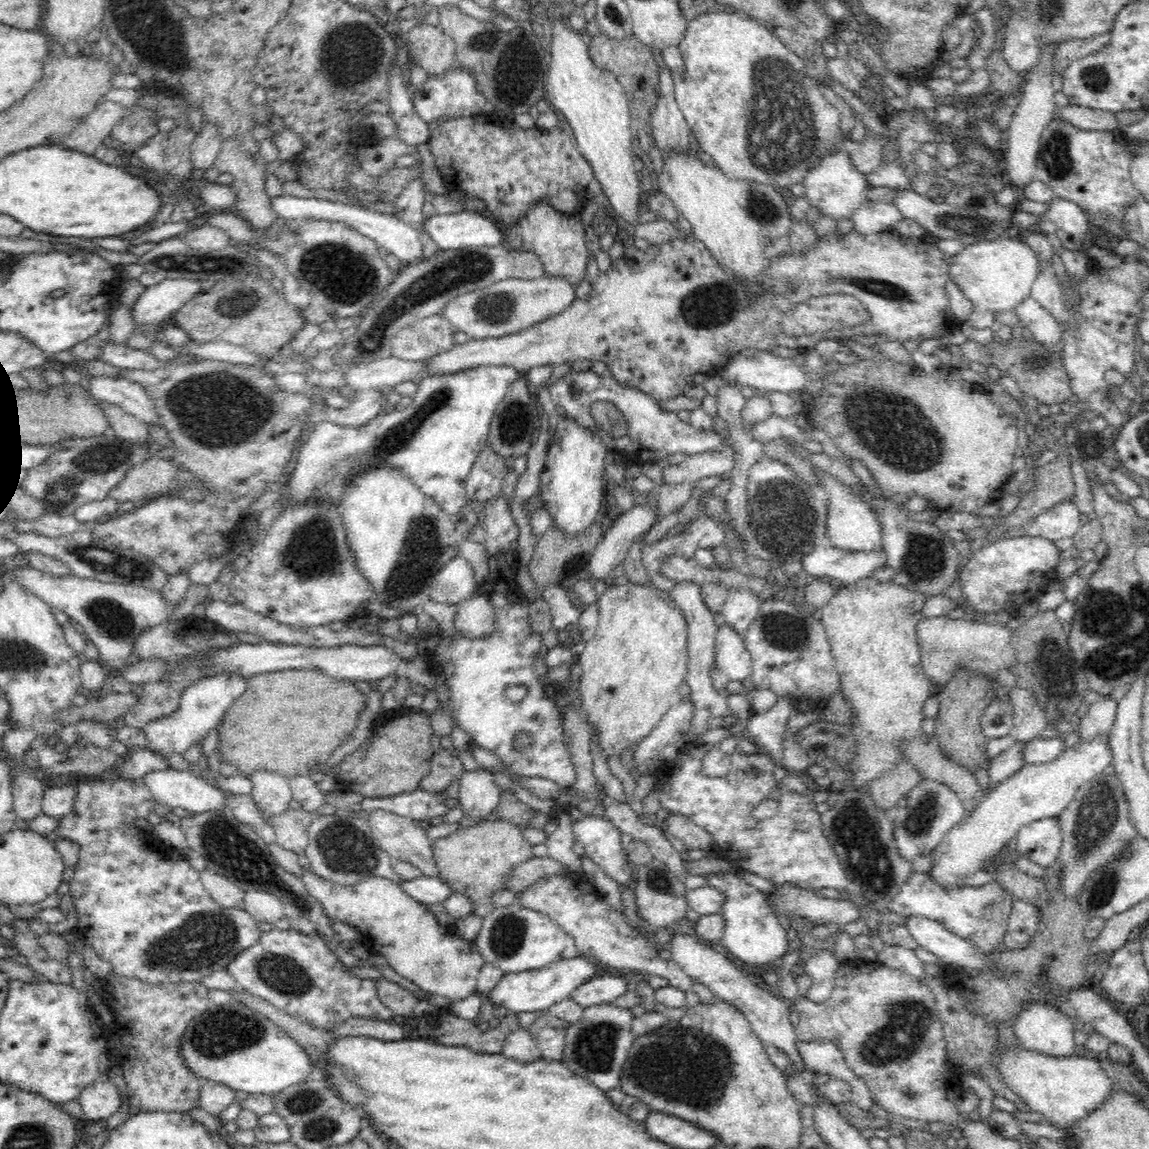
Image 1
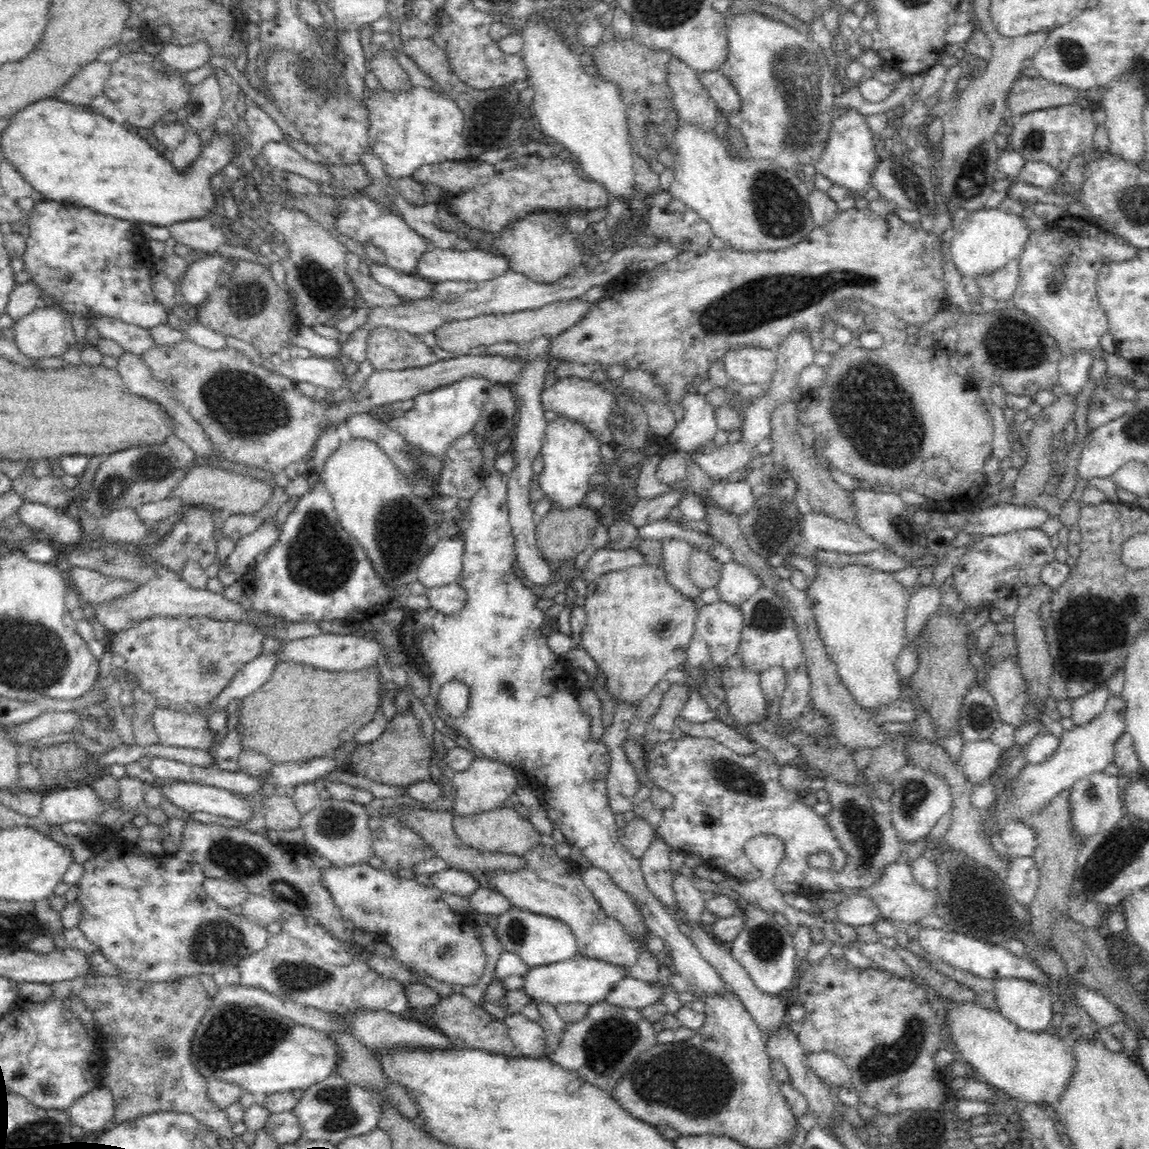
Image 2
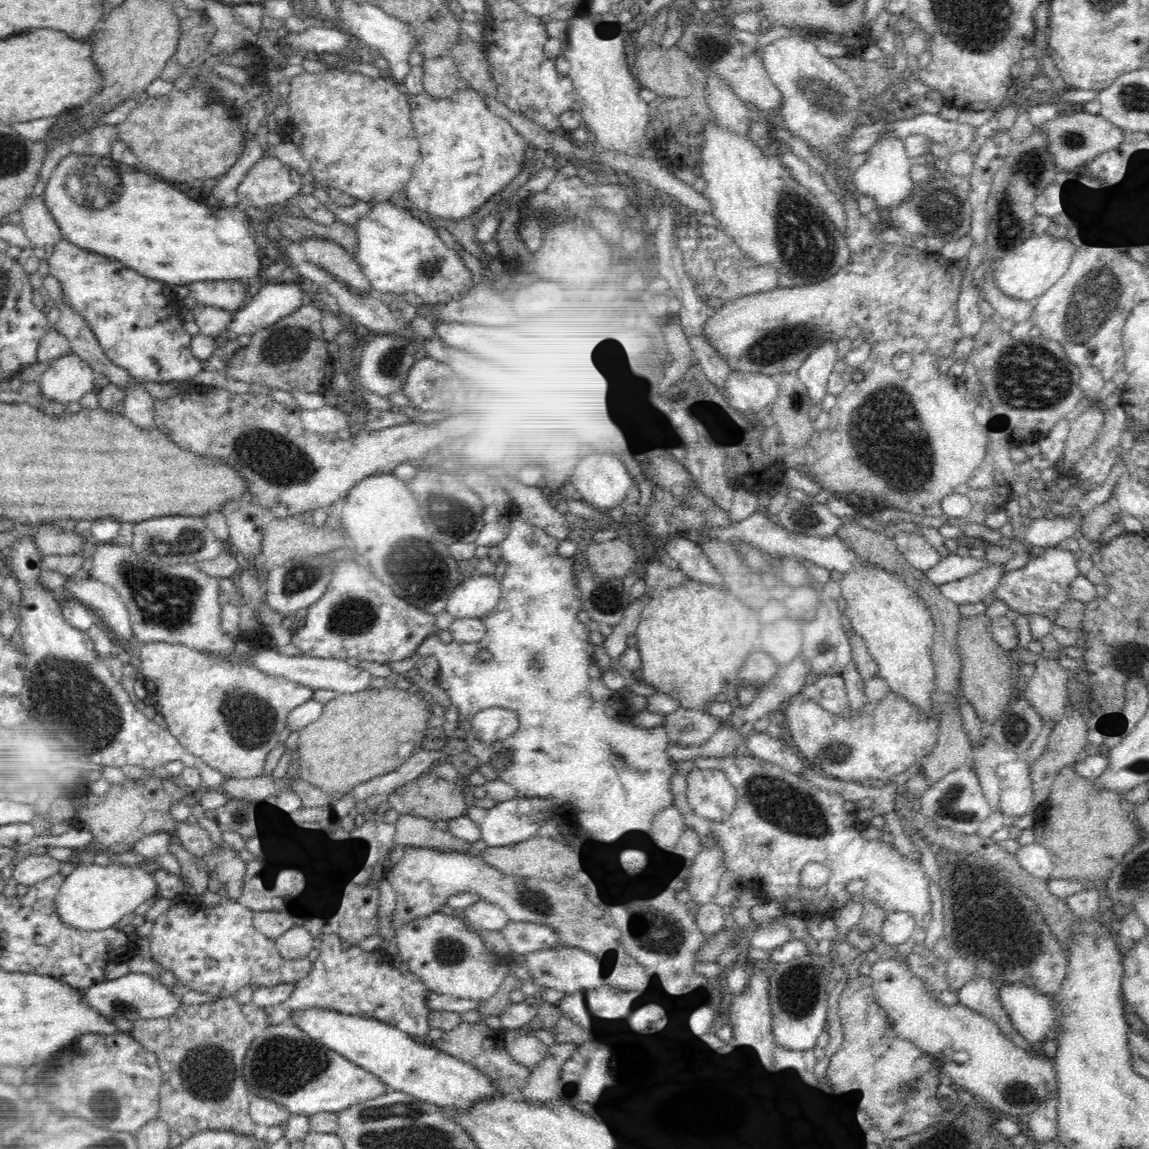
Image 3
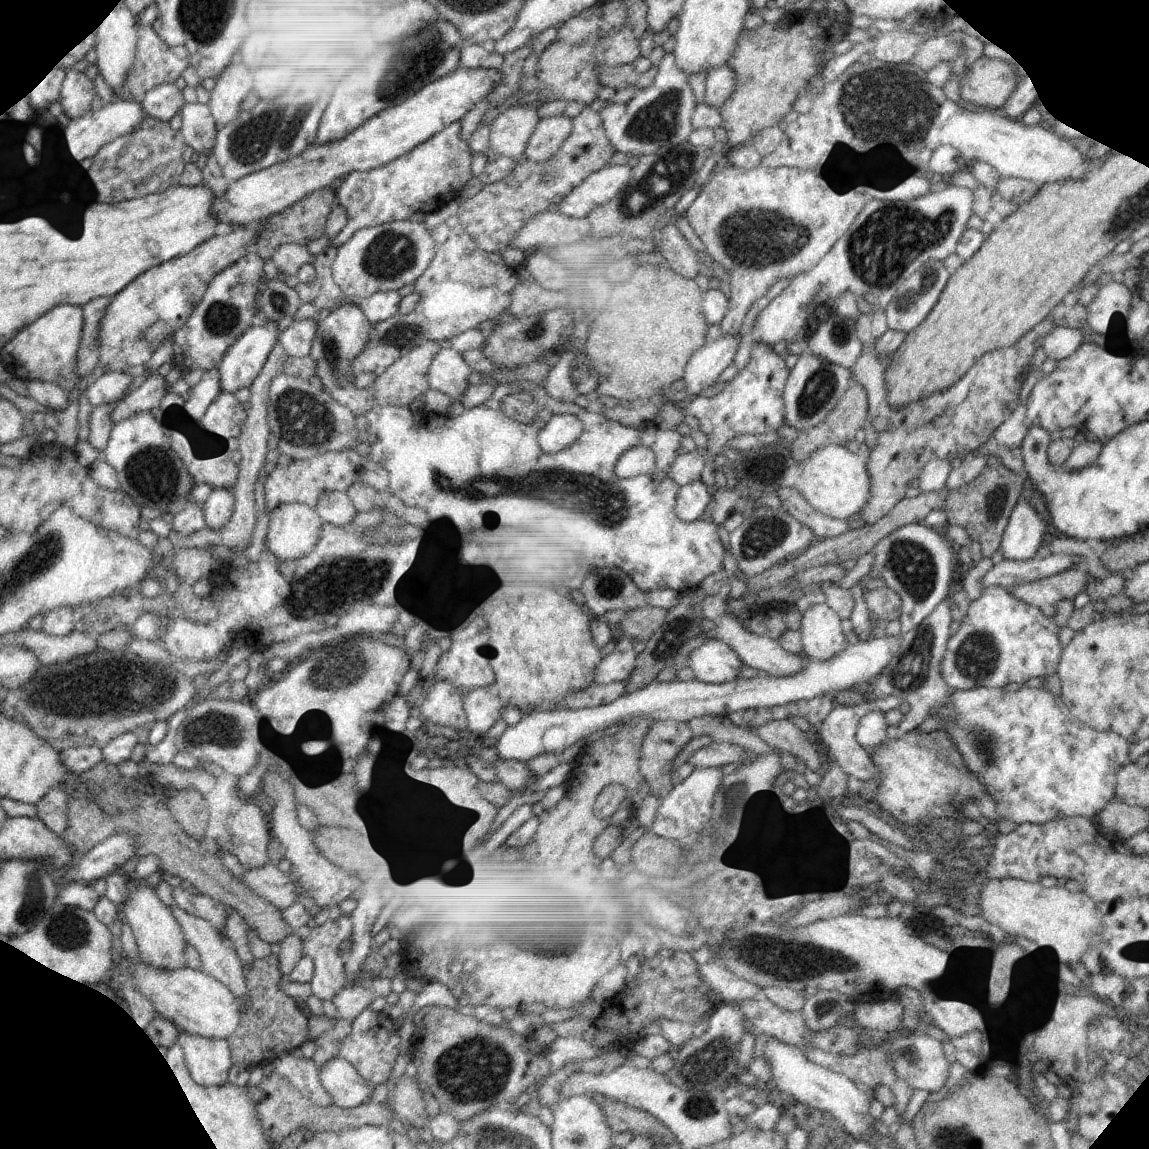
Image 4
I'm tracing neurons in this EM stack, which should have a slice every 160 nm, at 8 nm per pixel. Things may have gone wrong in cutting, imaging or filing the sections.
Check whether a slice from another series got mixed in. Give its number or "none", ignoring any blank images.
none

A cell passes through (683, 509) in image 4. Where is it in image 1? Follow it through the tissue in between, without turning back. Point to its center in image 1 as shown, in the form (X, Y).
(455, 583)

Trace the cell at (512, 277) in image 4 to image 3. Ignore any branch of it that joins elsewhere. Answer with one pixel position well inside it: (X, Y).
(424, 880)

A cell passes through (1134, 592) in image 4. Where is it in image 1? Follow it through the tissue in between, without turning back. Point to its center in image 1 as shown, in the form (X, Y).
(64, 195)

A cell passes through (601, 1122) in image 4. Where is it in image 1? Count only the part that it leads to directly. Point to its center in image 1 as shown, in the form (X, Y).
(995, 275)

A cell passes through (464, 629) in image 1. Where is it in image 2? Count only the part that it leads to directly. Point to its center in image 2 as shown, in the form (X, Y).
(450, 599)

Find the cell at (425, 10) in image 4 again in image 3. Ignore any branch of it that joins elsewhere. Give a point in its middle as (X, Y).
(261, 1110)

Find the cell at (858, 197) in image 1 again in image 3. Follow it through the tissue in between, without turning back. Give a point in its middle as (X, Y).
(885, 176)

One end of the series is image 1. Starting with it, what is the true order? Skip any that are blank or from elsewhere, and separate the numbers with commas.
1, 2, 3, 4

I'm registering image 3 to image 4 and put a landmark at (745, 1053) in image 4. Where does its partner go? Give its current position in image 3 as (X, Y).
(893, 179)

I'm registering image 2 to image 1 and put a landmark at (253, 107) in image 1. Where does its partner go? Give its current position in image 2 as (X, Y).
(236, 103)

